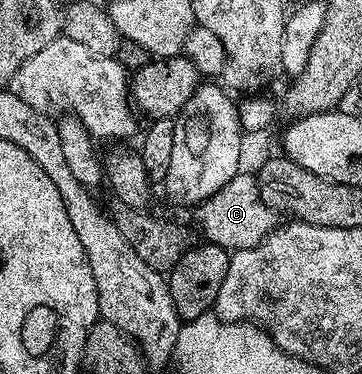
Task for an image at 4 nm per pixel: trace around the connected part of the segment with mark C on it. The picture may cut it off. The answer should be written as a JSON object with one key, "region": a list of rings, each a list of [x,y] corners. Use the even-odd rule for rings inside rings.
{"region":[[[239,172],[232,176],[232,180],[228,180],[220,192],[198,203],[196,213],[205,241],[214,246],[223,246],[231,252],[260,244],[276,229],[276,212],[258,195],[258,180],[253,173]]]}

